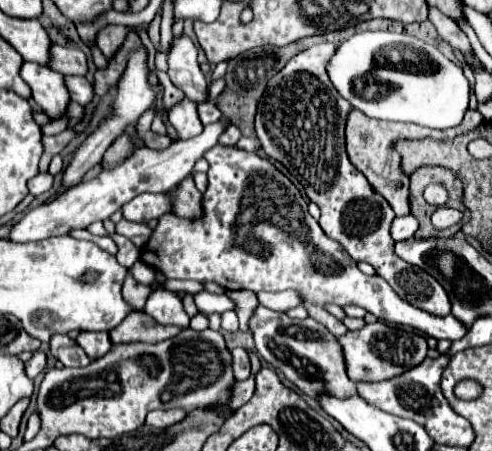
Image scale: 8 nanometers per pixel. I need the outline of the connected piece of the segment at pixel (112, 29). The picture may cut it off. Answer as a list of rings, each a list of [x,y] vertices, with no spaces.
[[[107,25],[103,29],[97,31],[95,35],[95,41],[99,45],[99,49],[103,51],[103,55],[107,59],[113,57],[113,53],[119,49],[119,45],[125,41],[125,35],[129,33],[129,27],[123,27],[123,25]]]

